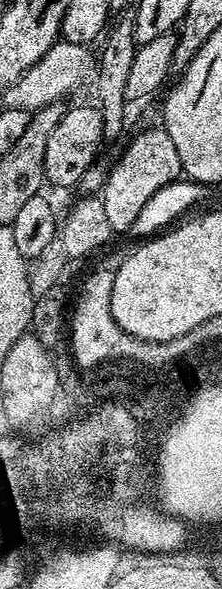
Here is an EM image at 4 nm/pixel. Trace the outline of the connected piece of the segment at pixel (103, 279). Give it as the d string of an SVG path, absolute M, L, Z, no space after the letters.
M109 267L89 272L82 277L73 296L73 307L69 312L69 340L71 336L71 352L75 355L74 363L81 368L107 356L139 356L143 348L139 348L139 344L131 344L131 335L121 330L121 326L117 326L111 313L114 271Z

